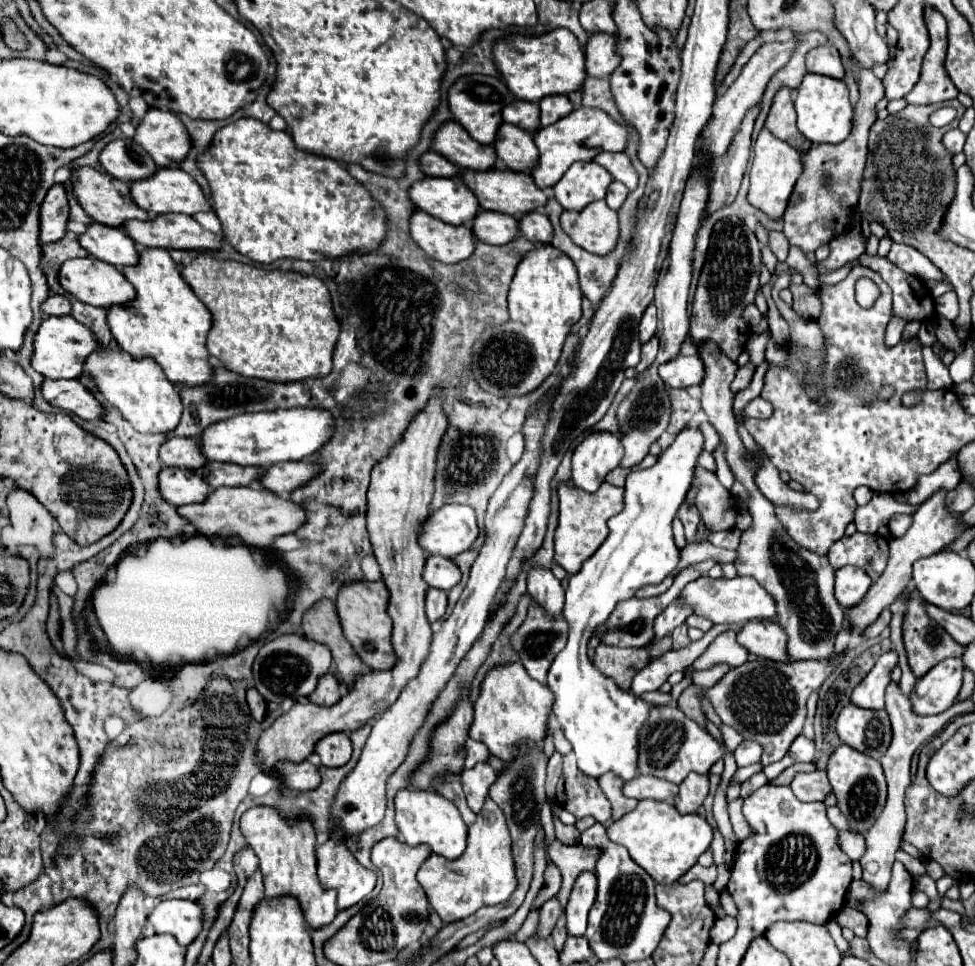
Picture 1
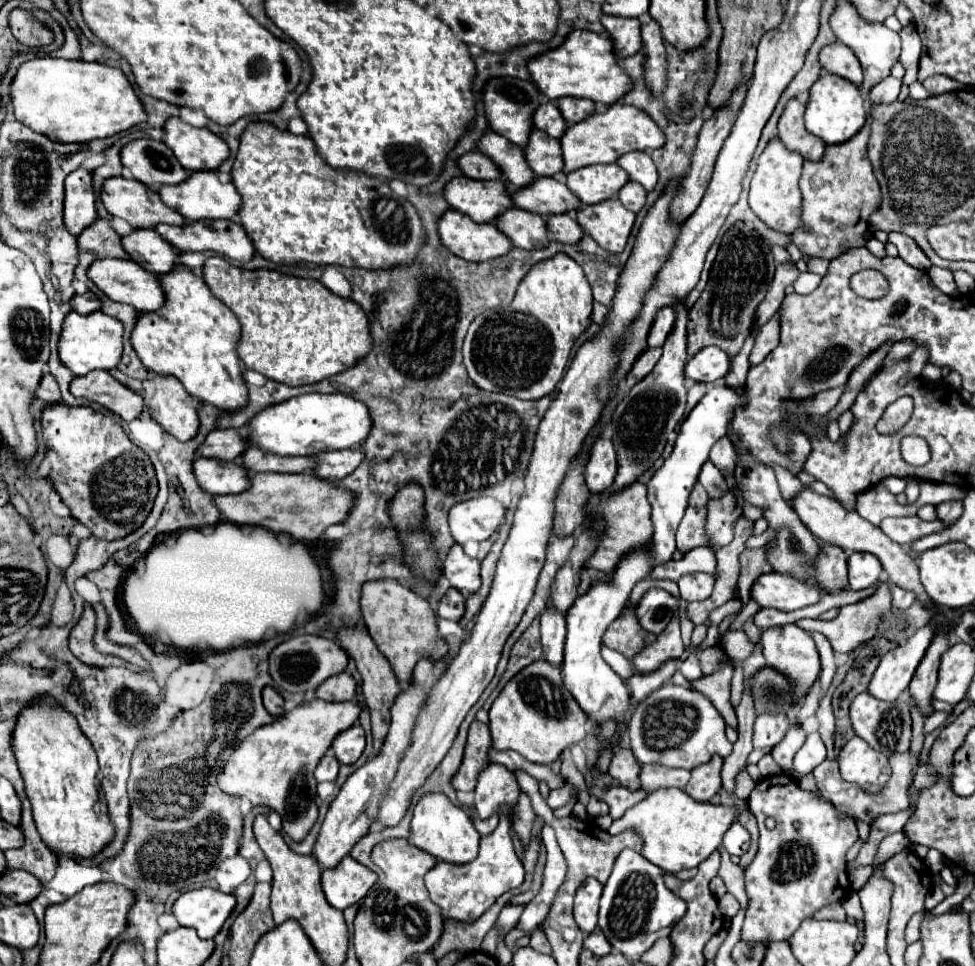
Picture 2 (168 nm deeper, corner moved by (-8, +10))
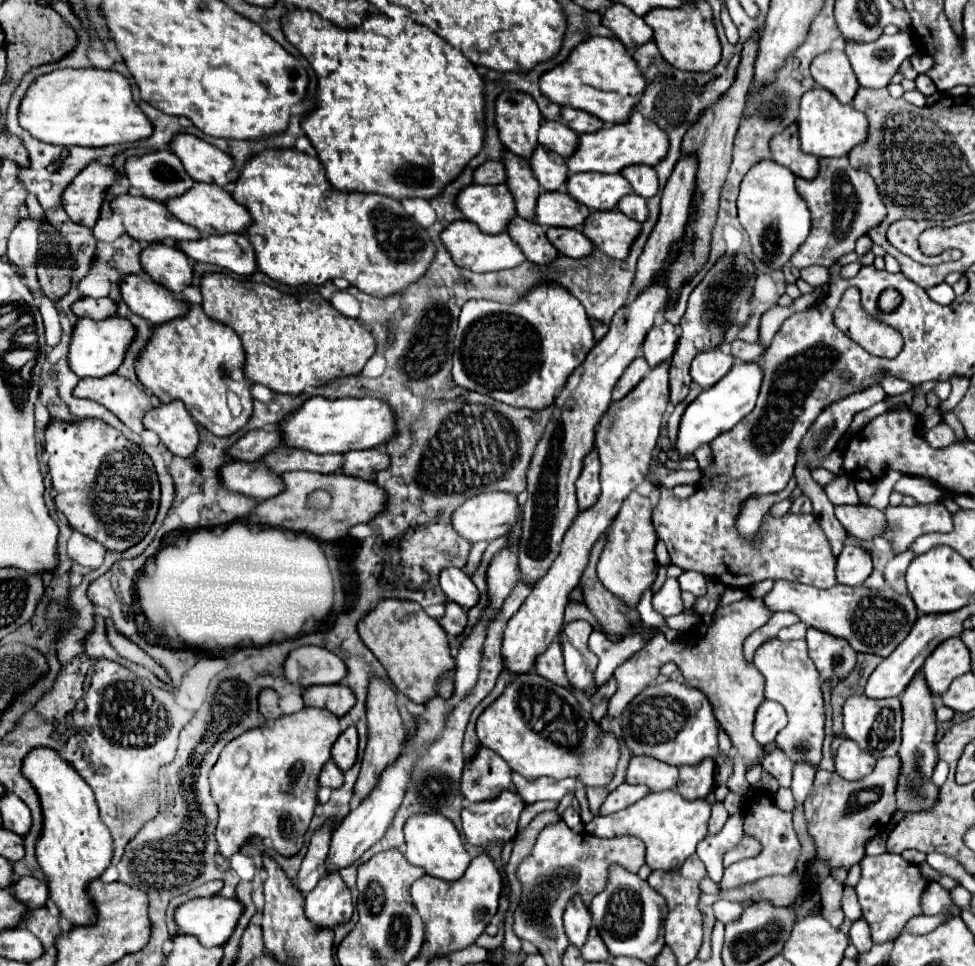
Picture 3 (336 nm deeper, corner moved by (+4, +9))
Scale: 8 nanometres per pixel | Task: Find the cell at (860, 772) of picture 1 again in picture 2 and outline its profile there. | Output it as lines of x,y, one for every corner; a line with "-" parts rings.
852,737
838,755
840,775
844,781
860,785
868,793
878,793
890,777
888,757
874,751
860,737

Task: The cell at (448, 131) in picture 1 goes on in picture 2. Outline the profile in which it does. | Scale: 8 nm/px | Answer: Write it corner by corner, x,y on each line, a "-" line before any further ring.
488,131
478,143
478,149
500,167
502,177
516,189
524,189
532,183
532,179
536,179
536,173
532,173
532,169
528,169
528,163
524,161
522,149
510,143
506,137

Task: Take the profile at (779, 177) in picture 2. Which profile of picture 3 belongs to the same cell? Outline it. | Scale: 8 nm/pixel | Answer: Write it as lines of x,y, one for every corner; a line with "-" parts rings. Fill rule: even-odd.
760,160
748,170
748,174
742,178
740,184
738,196
740,224
750,236
754,254
774,268
782,268
810,234
810,212
806,202
798,196
794,188
794,178
796,176
786,166
780,166
774,160
-
768,236
774,236
776,240
774,252
768,252
764,246

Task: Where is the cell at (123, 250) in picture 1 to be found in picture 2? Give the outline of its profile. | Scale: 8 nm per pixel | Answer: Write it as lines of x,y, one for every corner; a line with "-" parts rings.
138,229
136,233
126,235
122,245
126,253
130,253
132,261
156,275
166,275
180,263
174,247
154,229

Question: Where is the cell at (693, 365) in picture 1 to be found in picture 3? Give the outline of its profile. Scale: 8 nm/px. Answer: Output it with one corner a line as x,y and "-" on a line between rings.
706,350
700,352
690,366
690,378
702,388
714,386
734,364
734,358
726,350

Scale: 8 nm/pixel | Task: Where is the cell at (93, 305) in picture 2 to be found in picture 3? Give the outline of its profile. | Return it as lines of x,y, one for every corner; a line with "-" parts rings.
80,298
72,304
72,312
82,318
108,318
116,314
116,304
110,298

